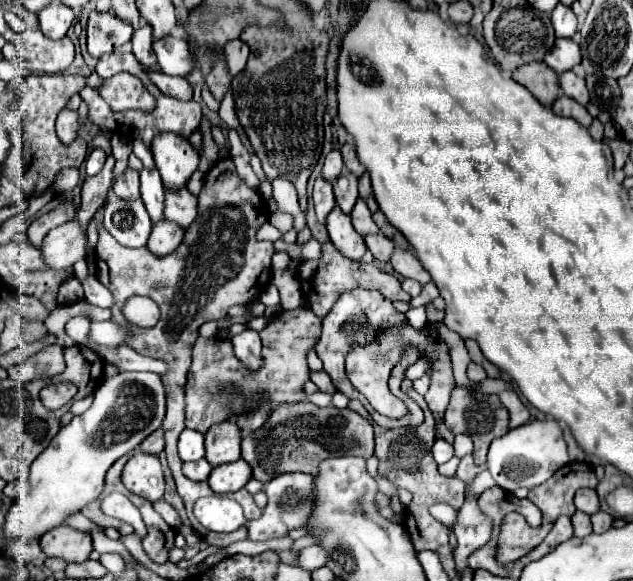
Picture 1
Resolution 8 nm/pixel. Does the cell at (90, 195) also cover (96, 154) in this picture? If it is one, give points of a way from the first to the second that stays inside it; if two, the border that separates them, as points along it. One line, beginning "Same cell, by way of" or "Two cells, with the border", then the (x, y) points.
Two cells, with the border (88, 176), (98, 175), (99, 171), (101, 171), (101, 169), (103, 168), (103, 165), (105, 164), (105, 161), (107, 160), (108, 156)

